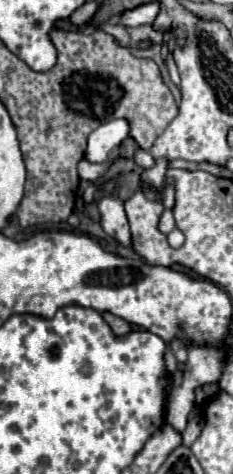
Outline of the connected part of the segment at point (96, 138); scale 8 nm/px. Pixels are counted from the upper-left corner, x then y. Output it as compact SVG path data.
M110 120L98 126L88 136L88 148L84 158L92 164L102 164L118 158L118 148L128 138L128 122L126 120Z

